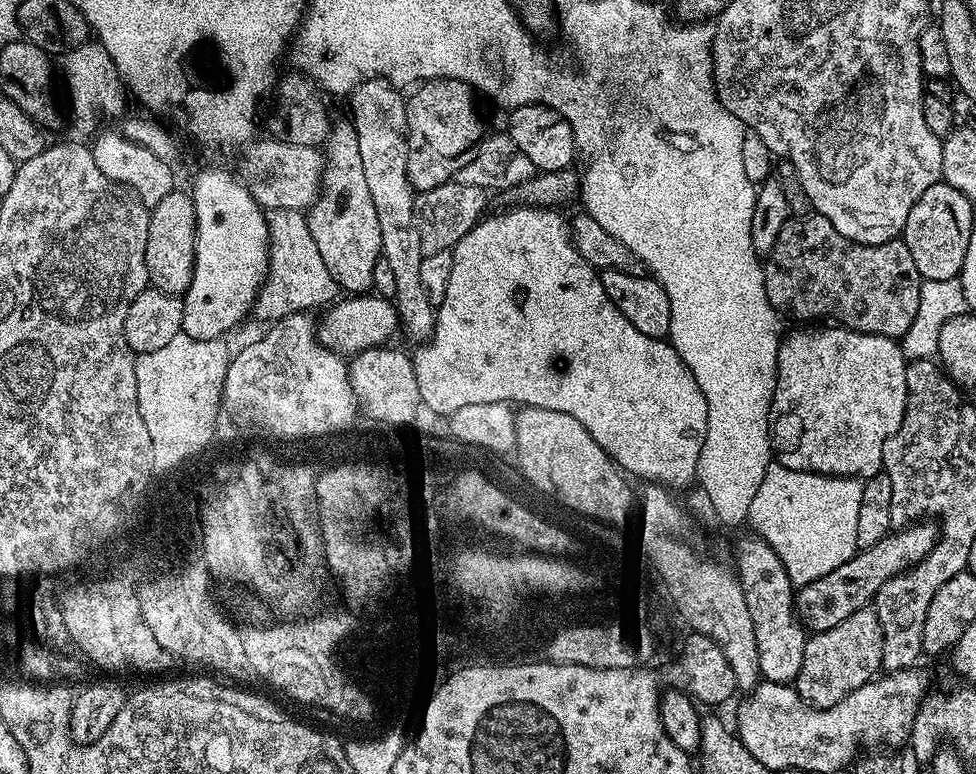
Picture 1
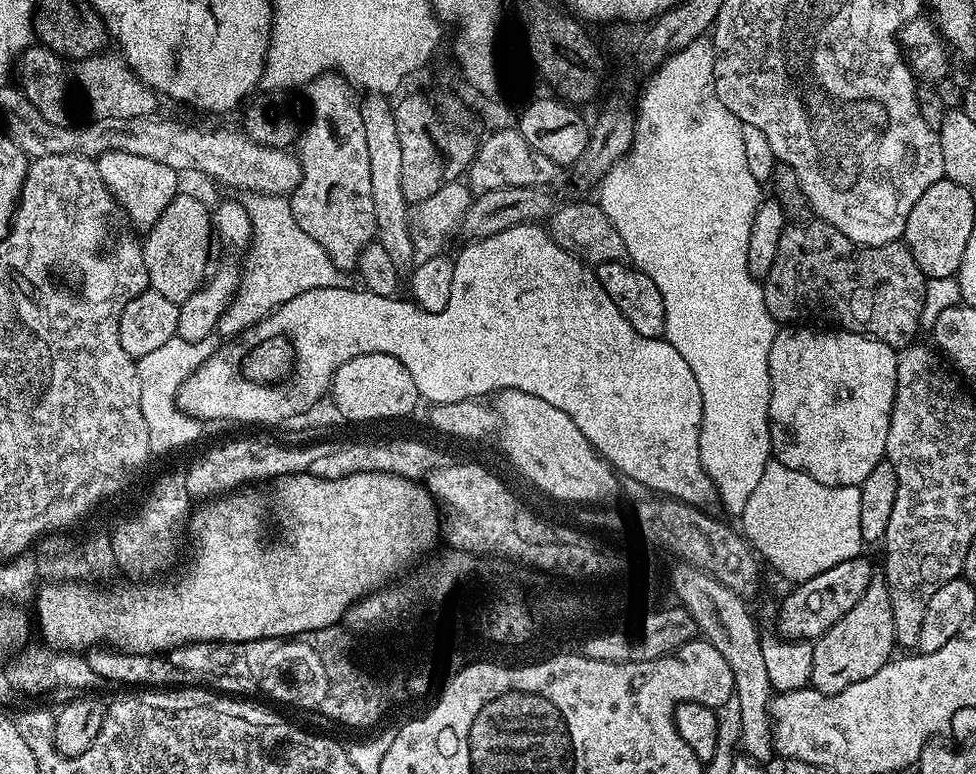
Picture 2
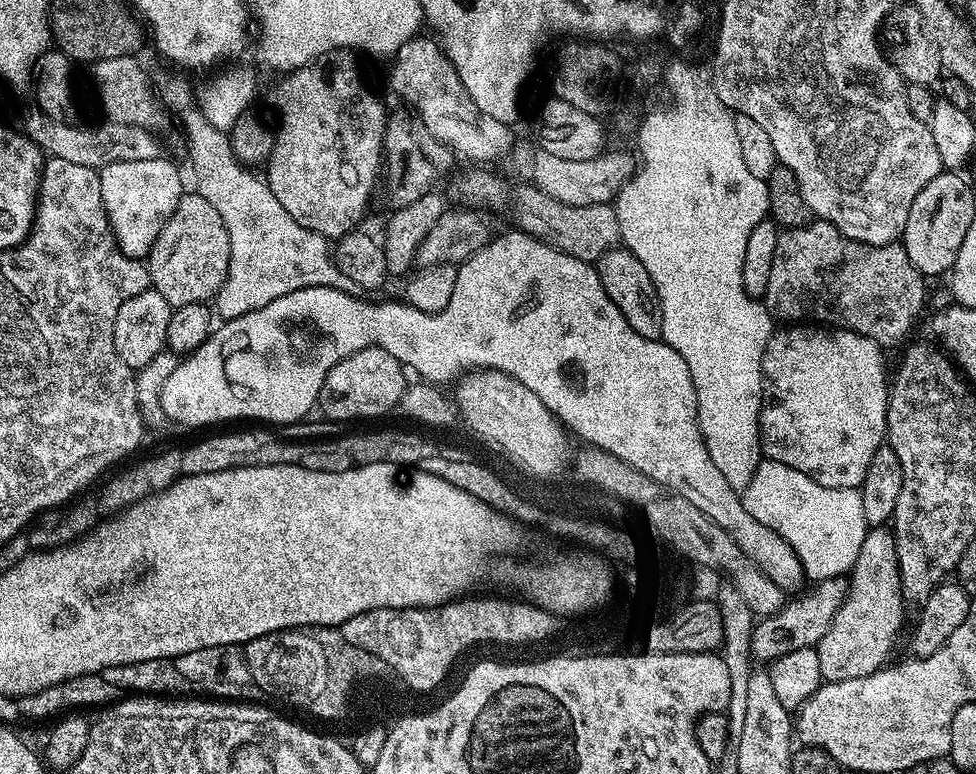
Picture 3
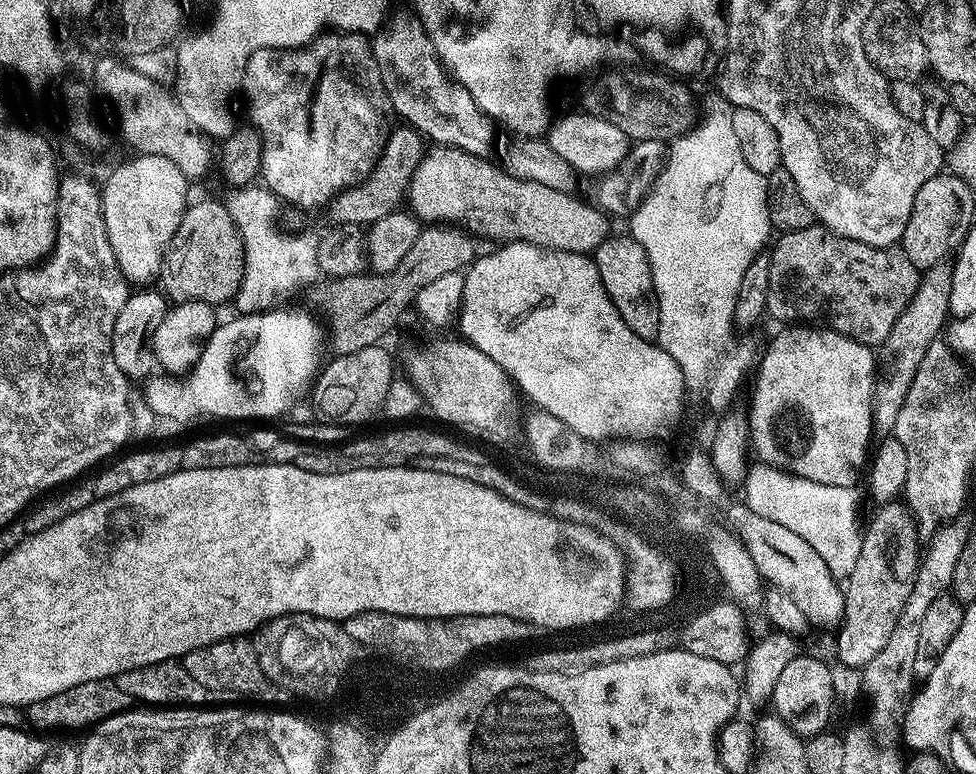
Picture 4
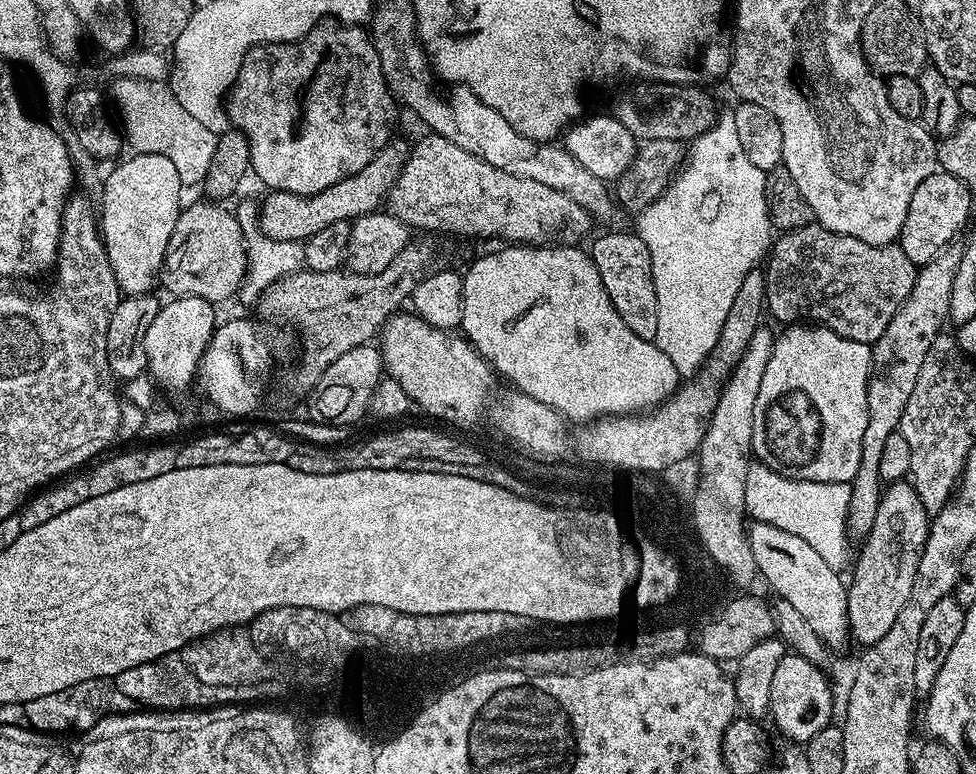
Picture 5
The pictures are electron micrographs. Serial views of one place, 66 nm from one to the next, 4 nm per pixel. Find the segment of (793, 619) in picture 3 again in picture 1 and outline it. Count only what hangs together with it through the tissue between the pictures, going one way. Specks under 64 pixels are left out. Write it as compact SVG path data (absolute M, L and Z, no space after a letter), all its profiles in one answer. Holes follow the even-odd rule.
M928 518L890 531L877 545L857 551L855 556L842 562L842 566L834 566L830 574L822 574L822 578L814 582L799 585L794 596L797 620L812 634L830 630L838 626L838 622L846 622L850 614L869 607L875 601L878 590L882 590L890 578L926 559L930 550L934 550L937 539L937 525Z

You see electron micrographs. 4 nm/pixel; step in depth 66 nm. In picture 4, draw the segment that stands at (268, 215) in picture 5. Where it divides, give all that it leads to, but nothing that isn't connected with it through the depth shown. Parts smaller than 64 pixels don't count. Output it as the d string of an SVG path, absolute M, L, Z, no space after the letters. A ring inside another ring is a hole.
M411 126L393 127L392 133L388 136L386 146L382 154L376 160L371 174L367 180L356 185L354 188L348 188L347 191L340 193L332 202L330 211L337 220L337 225L355 224L357 226L371 226L386 214L397 211L405 199L408 183L412 181L416 167L420 165L426 151L426 140L421 133L417 132ZM401 200L401 204L400 204Z

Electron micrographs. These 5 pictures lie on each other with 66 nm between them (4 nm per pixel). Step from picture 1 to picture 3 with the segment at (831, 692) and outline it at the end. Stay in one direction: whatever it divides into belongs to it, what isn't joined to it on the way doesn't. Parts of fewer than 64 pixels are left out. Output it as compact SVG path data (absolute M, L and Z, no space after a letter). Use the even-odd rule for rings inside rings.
M869 527L862 550L850 570L848 594L830 630L822 634L816 645L818 666L822 666L822 681L829 684L850 678L866 678L889 663L888 655L896 644L896 635L904 624L906 601L898 570L896 533L891 527Z

